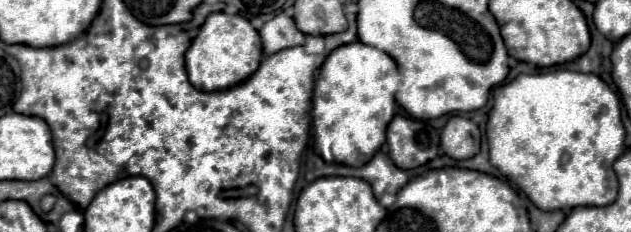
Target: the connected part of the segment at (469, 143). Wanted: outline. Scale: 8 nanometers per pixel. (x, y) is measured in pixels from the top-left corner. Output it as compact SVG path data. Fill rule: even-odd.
M451 117L441 131L441 149L453 159L469 159L479 153L479 127L465 117Z

